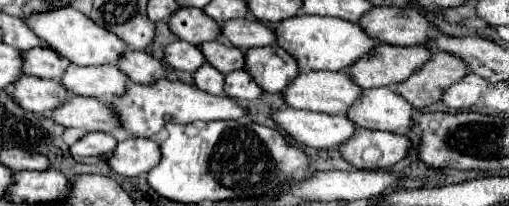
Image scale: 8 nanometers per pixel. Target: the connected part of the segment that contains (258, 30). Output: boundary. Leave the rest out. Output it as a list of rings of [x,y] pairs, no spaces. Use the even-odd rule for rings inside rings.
[[[253,18],[227,20],[221,26],[221,34],[237,48],[253,48],[253,46],[271,46],[275,44],[273,30]]]

